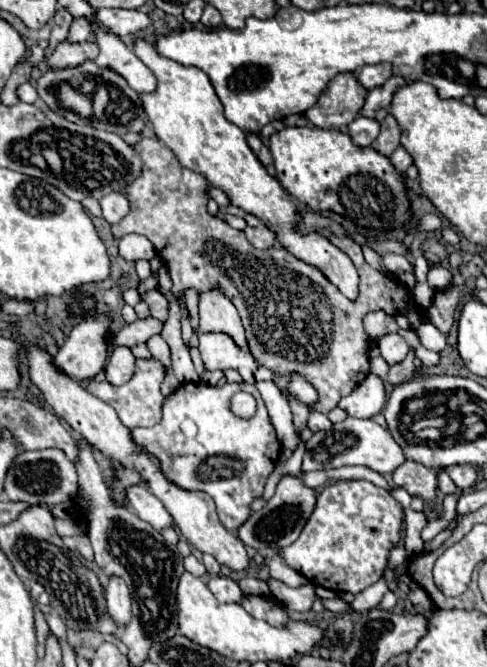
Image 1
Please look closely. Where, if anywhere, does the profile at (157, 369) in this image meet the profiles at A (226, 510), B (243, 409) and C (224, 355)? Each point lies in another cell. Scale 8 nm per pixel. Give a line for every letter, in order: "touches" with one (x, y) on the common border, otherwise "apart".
A: touches (157, 422)
B: apart
C: apart

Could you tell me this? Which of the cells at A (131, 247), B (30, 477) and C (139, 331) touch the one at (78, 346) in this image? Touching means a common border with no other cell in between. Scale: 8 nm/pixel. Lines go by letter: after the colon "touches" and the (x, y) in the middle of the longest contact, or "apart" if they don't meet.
A: apart
B: apart
C: touches (109, 340)

